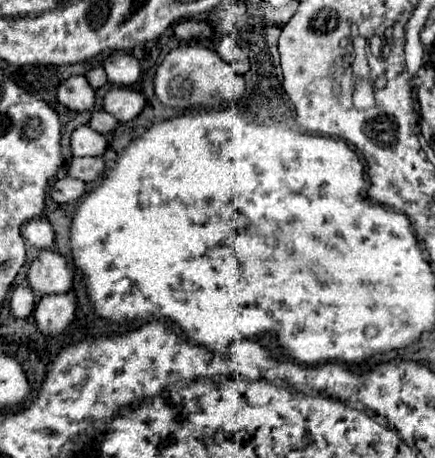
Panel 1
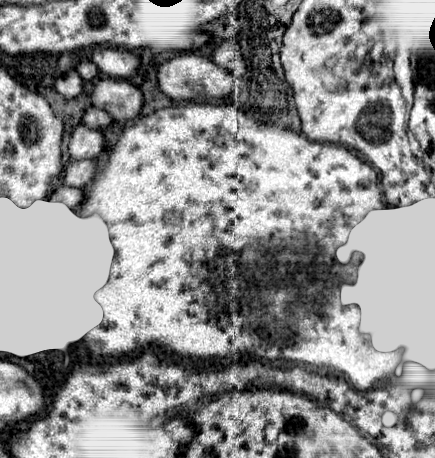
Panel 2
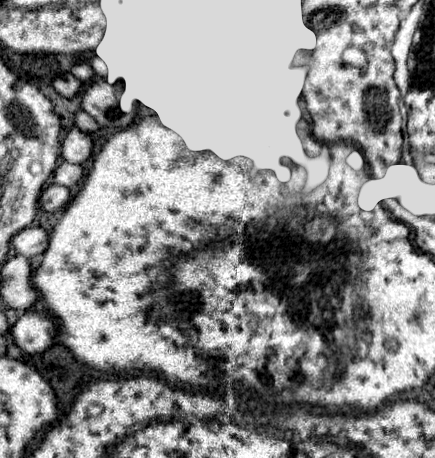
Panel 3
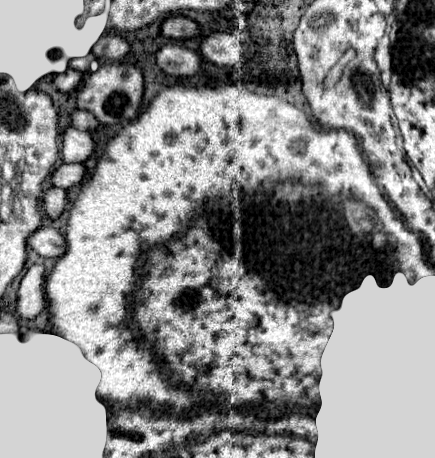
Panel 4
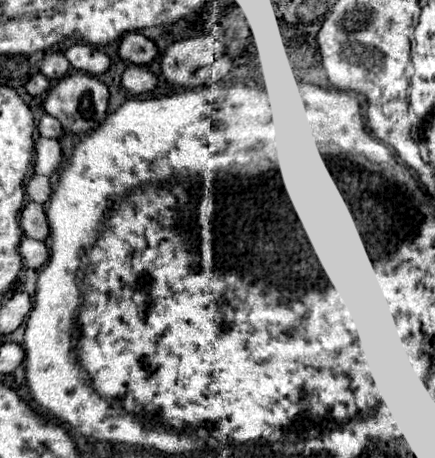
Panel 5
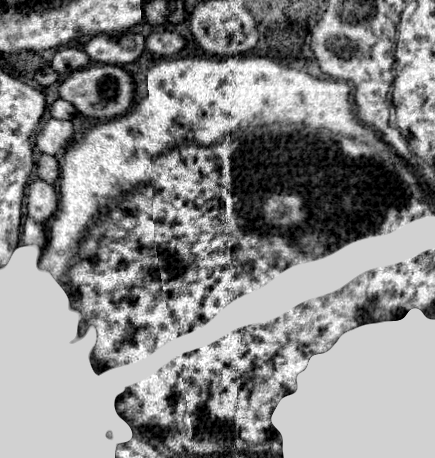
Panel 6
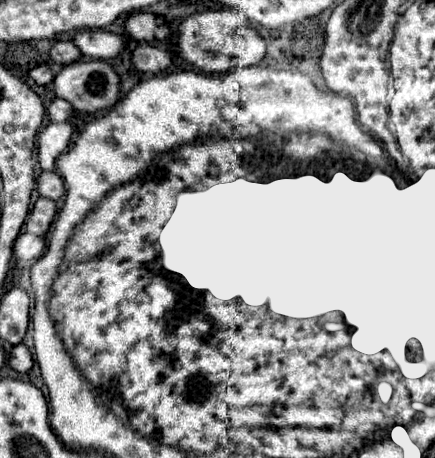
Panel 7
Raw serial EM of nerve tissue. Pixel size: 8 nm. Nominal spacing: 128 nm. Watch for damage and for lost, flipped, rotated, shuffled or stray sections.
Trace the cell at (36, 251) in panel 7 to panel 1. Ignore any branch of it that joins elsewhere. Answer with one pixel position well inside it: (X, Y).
(40, 234)

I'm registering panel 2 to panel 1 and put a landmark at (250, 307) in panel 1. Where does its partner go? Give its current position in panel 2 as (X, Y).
(244, 303)

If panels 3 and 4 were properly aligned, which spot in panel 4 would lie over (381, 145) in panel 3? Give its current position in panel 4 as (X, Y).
(380, 139)

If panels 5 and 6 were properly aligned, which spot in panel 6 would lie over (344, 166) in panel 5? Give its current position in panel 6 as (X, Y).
(316, 154)

